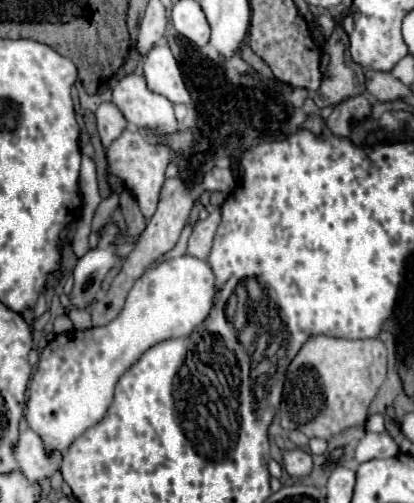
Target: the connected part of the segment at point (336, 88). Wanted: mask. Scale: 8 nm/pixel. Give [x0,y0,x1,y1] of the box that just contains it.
[313,23,365,107]

